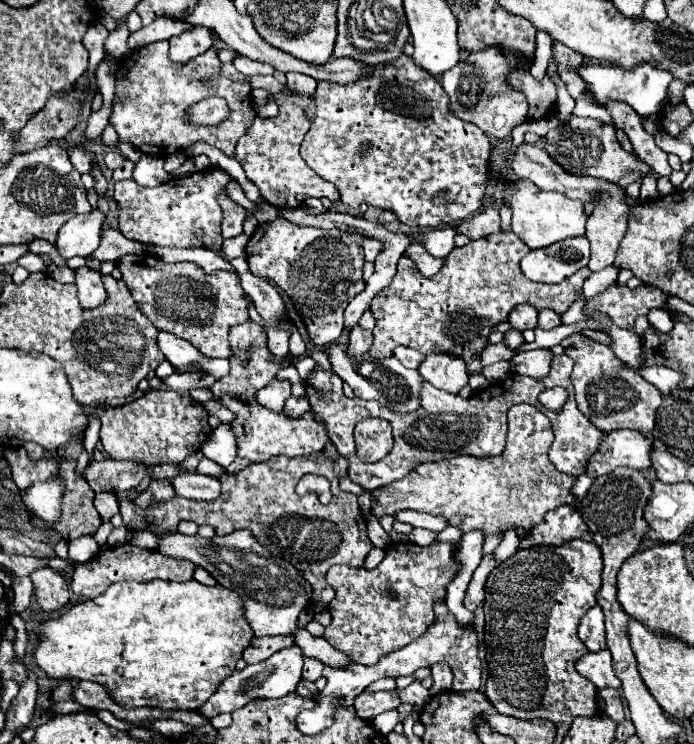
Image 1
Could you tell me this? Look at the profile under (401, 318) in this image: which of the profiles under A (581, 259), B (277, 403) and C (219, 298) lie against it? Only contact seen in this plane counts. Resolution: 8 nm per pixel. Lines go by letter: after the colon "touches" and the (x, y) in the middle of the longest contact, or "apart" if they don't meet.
A: touches (544, 282)
B: apart
C: apart

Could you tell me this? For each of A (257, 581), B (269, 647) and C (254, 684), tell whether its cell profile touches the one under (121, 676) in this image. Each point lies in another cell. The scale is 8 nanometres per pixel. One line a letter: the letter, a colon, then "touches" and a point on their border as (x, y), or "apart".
A: touches (236, 593)
B: touches (246, 647)
C: touches (216, 689)

